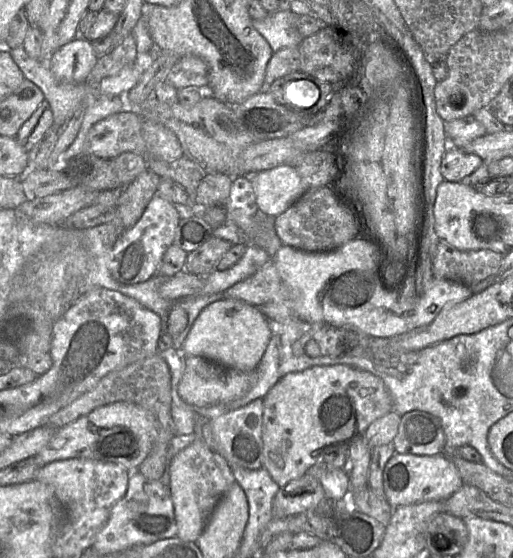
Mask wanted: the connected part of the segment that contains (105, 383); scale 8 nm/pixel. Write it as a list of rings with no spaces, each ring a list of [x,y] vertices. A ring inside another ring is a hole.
[[[162,353],[153,354],[109,373],[94,388],[50,416],[46,423],[57,430],[98,407],[115,402],[133,403],[154,415],[157,422],[156,439],[150,453],[139,466],[139,471],[148,479],[160,480],[169,489],[167,453],[177,431],[172,416],[172,376],[168,361]]]

